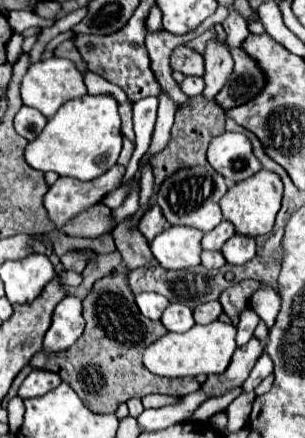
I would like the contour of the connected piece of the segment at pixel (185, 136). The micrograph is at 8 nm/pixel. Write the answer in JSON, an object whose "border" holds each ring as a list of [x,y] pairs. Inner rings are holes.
{"border":[[[201,95],[191,99],[189,107],[179,109],[175,115],[175,125],[171,131],[169,145],[151,159],[155,185],[159,187],[165,177],[175,173],[175,169],[183,169],[183,167],[191,167],[191,165],[205,165],[207,163],[205,153],[207,153],[211,139],[223,131],[225,131],[225,111],[215,101],[203,101]]]}

